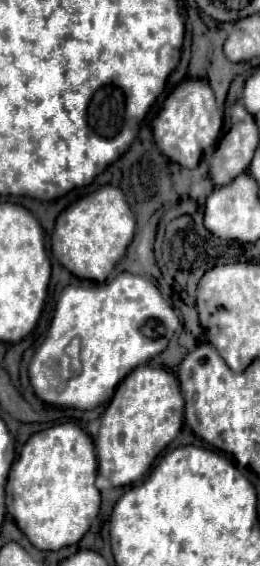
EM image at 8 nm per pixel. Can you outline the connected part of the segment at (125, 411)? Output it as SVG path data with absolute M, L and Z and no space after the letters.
M139 366L135 368L117 388L111 404L101 416L101 428L99 436L95 440L97 448L97 460L99 460L99 474L105 476L113 486L127 486L137 480L141 480L153 460L159 456L159 452L179 434L183 424L183 396L179 388L179 380L167 372L165 368L153 368L153 366Z

